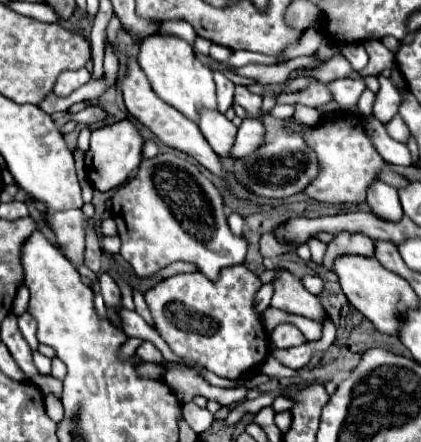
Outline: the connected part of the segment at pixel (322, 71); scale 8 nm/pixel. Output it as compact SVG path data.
M336 53L326 65L322 65L320 69L314 69L310 73L300 73L300 77L312 77L312 79L318 79L322 83L330 83L334 79L344 79L344 77L350 77L354 75L350 63L344 59L342 53Z

